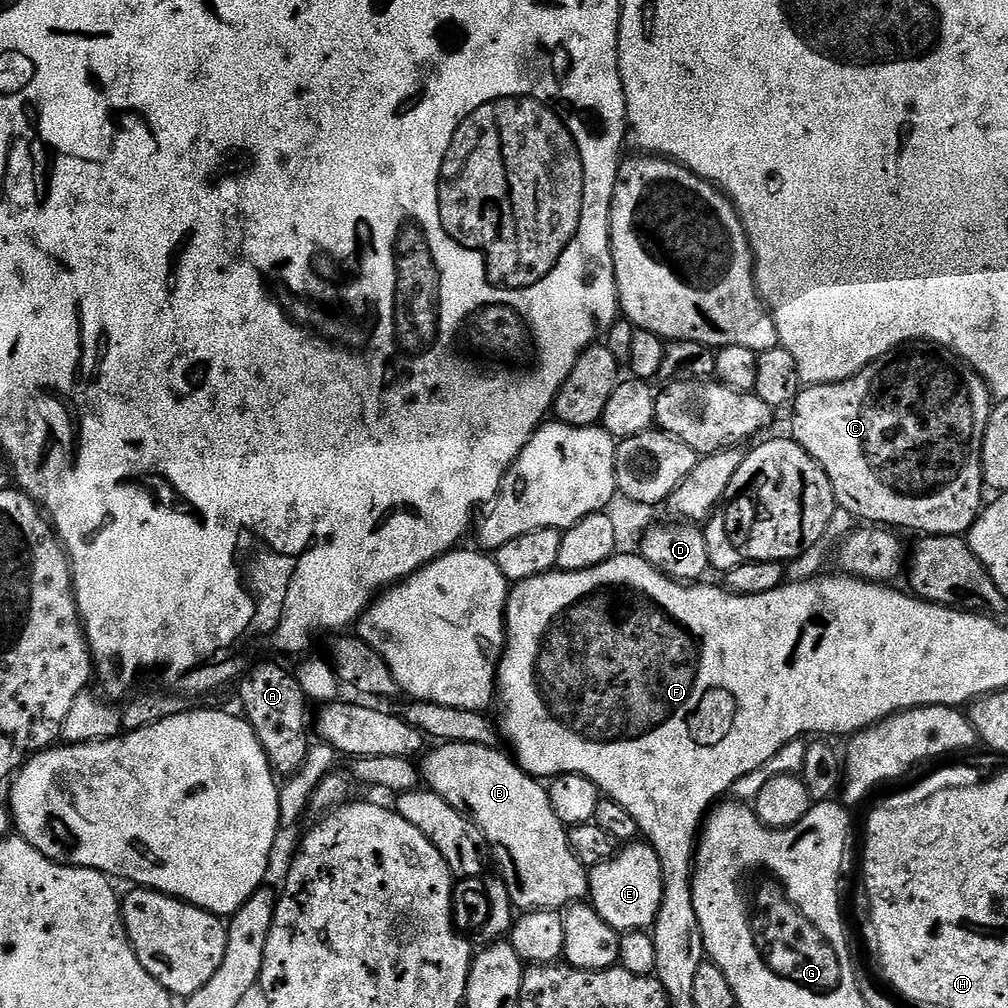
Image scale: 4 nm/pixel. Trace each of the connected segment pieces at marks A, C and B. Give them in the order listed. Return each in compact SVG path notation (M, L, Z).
M256 664L245 671L239 681L242 715L254 730L258 742L262 742L264 753L272 764L277 777L293 776L306 762L310 747L310 701L302 686L298 686L295 675L280 664Z
M917 342L897 348L895 352L887 352L885 356L878 358L848 380L837 384L813 384L805 387L791 409L793 412L790 436L820 463L822 470L826 470L826 474L830 477L830 486L836 495L837 505L843 511L845 508L850 515L857 516L860 522L867 522L872 526L891 526L896 530L909 528L910 531L916 532L915 534L929 536L964 536L980 515L982 505L985 503L982 446L993 407L994 397L991 388L965 360L961 360L949 348L941 348L938 344Z
M443 742L435 747L423 757L423 783L477 824L487 843L489 840L508 852L520 879L510 881L506 889L511 903L520 910L547 912L583 901L588 896L589 869L574 858L568 829L558 822L547 787L528 775L507 751L500 752L499 747Z

